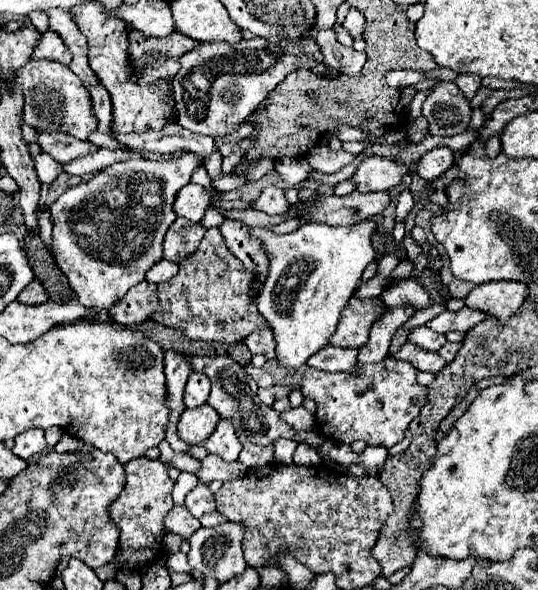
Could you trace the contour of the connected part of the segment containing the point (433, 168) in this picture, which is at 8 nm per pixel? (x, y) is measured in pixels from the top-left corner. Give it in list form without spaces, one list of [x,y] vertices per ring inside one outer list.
[[[437,147],[425,153],[417,165],[417,175],[425,181],[441,177],[453,165],[453,151],[447,147]]]

